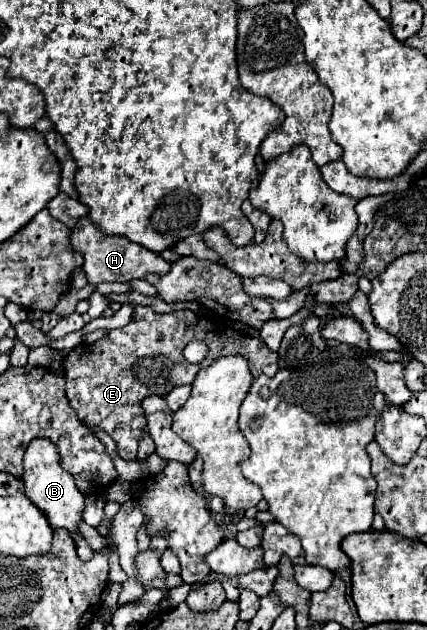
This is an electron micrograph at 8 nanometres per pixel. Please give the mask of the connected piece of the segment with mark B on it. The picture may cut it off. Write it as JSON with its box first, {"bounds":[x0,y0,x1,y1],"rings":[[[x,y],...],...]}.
{"bounds":[23,440,85,532],"rings":[[[33,440],[23,456],[23,482],[25,482],[25,494],[27,498],[33,500],[33,504],[43,510],[43,514],[47,516],[49,524],[53,528],[65,528],[69,532],[77,530],[77,522],[81,520],[81,512],[83,512],[83,500],[85,496],[79,492],[79,488],[75,486],[75,480],[69,472],[63,470],[63,466],[59,466],[59,454],[55,444],[51,444],[49,440]]]}

